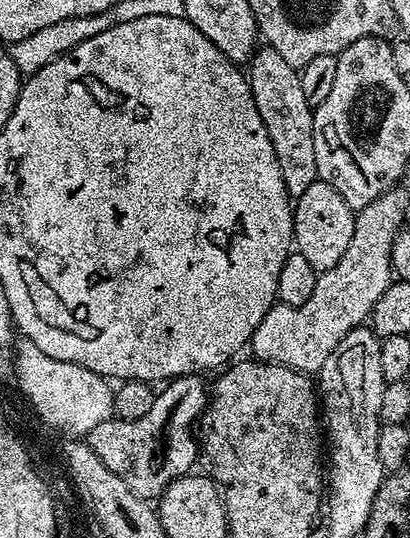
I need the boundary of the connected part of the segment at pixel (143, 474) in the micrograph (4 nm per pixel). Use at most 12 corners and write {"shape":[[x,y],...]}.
{"shape":[[169,380],[142,419],[109,419],[86,443],[134,495],[159,498],[198,461],[210,396]]}

